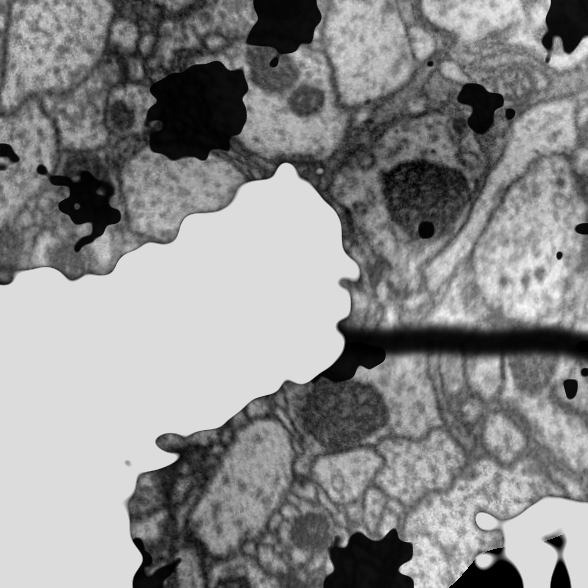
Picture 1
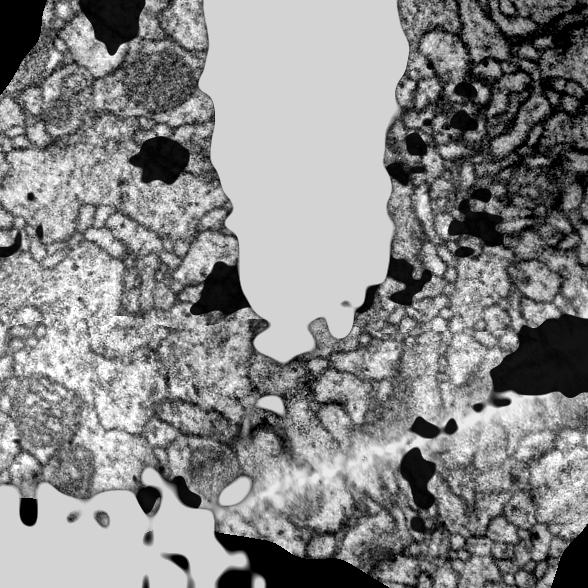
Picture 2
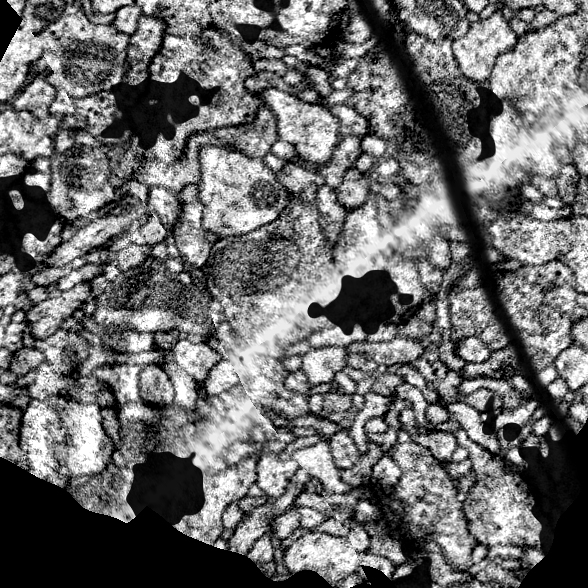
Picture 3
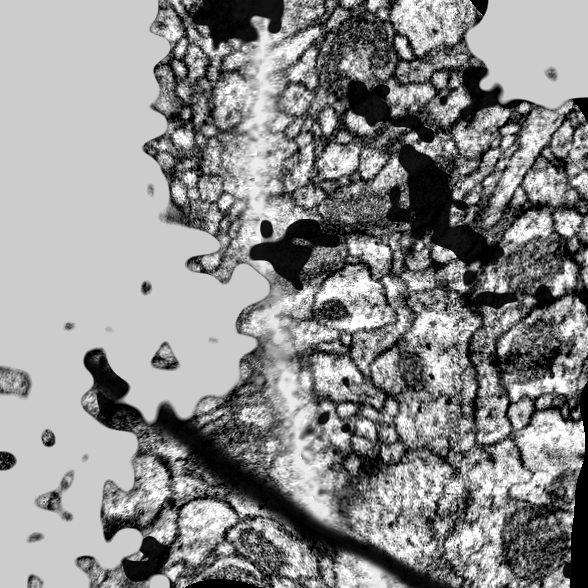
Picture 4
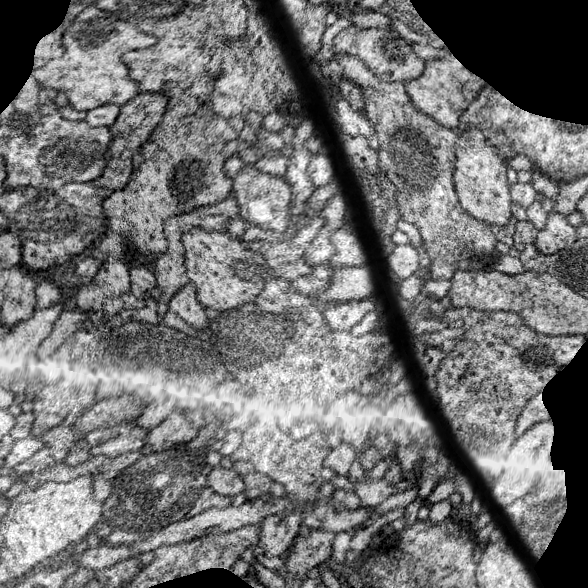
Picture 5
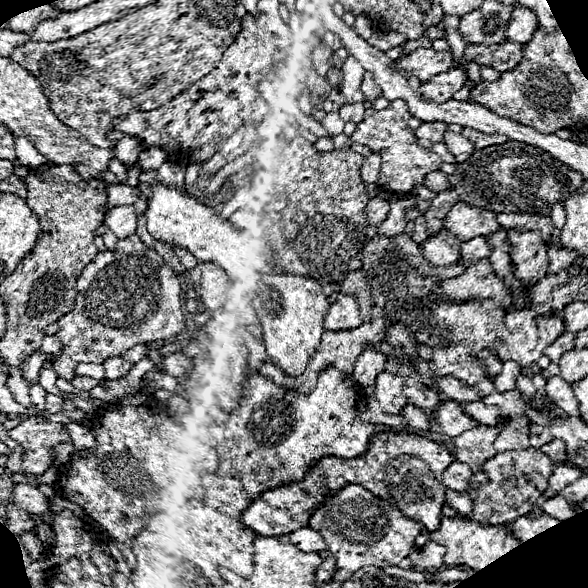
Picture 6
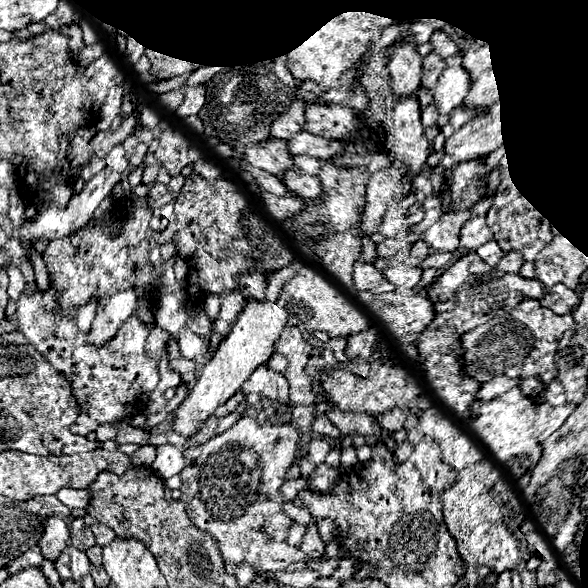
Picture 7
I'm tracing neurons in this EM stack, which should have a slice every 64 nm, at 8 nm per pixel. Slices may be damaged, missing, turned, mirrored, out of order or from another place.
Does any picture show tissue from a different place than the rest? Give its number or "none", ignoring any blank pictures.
1

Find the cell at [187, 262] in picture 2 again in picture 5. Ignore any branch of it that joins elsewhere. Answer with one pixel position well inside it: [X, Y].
[264, 200]

